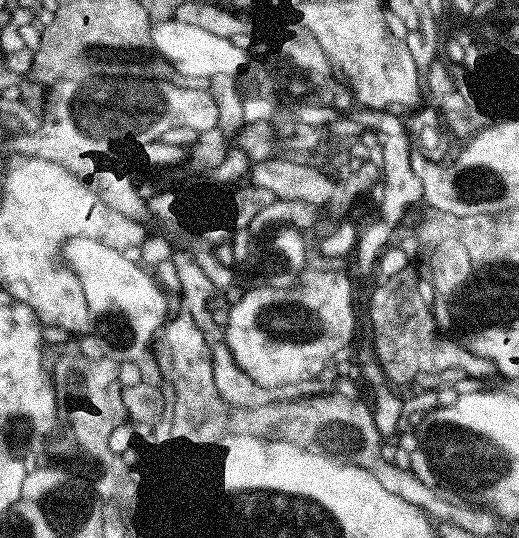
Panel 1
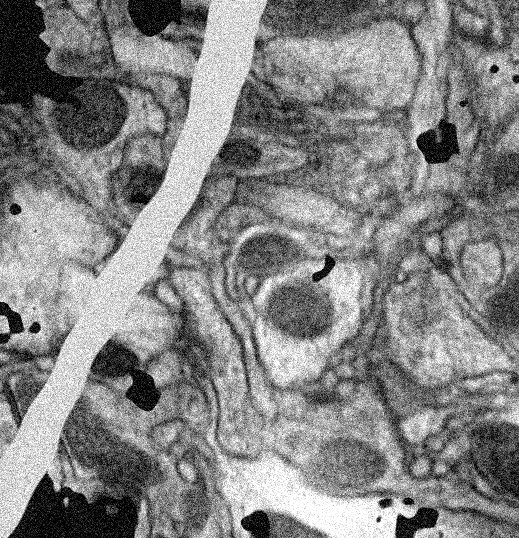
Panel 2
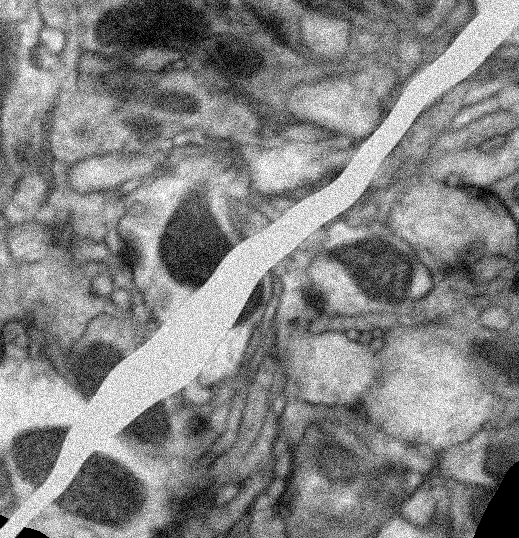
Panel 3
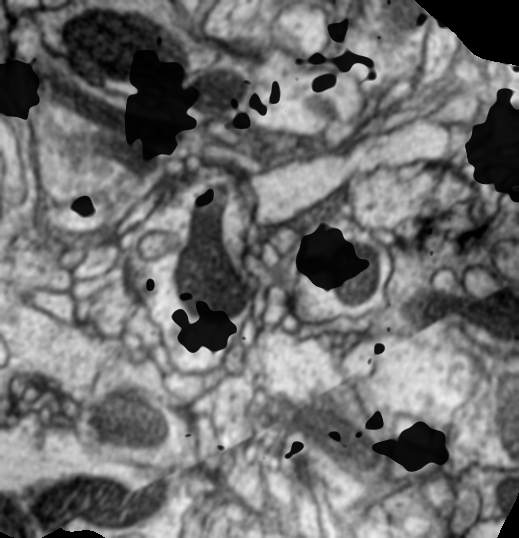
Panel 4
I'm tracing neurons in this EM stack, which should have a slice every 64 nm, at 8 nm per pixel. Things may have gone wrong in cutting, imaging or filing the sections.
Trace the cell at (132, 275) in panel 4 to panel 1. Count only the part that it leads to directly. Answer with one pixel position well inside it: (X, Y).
(284, 335)

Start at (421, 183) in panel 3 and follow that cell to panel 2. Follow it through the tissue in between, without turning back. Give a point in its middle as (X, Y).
(83, 125)

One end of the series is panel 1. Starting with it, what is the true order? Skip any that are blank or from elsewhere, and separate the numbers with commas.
1, 2, 3, 4

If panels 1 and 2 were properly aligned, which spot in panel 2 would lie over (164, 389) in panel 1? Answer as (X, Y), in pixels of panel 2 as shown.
(203, 386)

